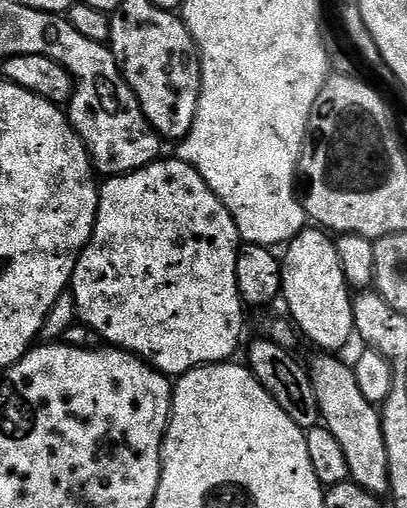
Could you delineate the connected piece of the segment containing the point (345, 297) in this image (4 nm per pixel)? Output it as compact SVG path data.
M305 227L283 249L282 271L282 300L288 303L287 315L291 323L299 329L303 339L305 336L310 343L320 347L317 349L328 354L339 353L339 348L346 347L348 339L353 339L356 327L352 309L354 296L344 277L342 262L338 262L336 240L319 227Z

